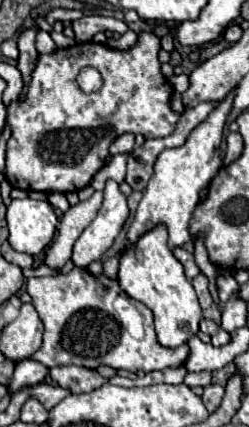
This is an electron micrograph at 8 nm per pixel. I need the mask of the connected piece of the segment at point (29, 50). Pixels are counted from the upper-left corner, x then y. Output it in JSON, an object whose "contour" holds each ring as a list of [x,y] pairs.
{"contour":[[[25,29],[17,37],[17,43],[19,43],[17,69],[23,73],[23,79],[25,79],[25,89],[23,89],[19,99],[25,99],[25,91],[27,91],[27,85],[29,85],[29,79],[31,79],[31,71],[35,69],[35,63],[37,63],[37,57],[39,57],[39,53],[35,49],[35,33],[37,33],[37,29]]]}

